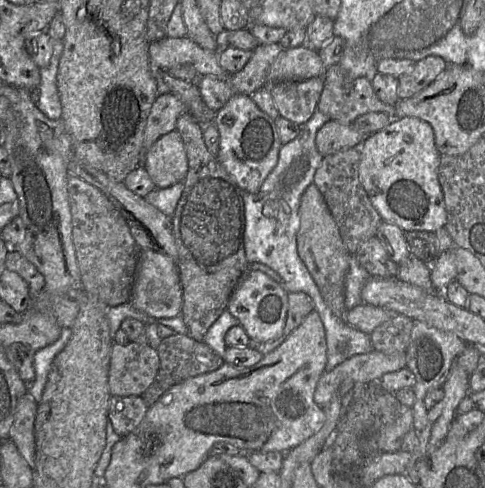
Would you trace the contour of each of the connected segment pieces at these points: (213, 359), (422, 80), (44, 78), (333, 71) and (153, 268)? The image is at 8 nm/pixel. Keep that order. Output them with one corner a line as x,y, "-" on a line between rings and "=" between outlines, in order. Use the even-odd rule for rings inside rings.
180,333
162,339
157,351
160,358
158,374
152,385
142,395
148,407
153,406
172,386
188,378
217,370
225,362
224,358
218,355
204,341
197,341
189,335
=
428,56
415,62
414,67
398,77
398,98
411,98
433,83
449,64
439,56
=
50,36
52,47
51,61
48,67
40,69
40,99
37,108
50,120
61,119
62,108
57,90
57,74
63,52
63,40
=
339,64
327,68
323,78
324,89
317,110
328,115
330,120
352,124
358,117
369,112
394,116
394,105
386,104
378,98
368,78
357,78
350,90
=
142,250
129,302
135,309
154,319
180,316
183,308
183,289
177,263
164,253

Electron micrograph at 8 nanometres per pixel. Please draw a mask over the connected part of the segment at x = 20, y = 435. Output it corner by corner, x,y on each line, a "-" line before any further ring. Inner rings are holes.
28,392
19,399
9,438
15,443
19,453
33,471
36,465
35,418
37,409
37,402

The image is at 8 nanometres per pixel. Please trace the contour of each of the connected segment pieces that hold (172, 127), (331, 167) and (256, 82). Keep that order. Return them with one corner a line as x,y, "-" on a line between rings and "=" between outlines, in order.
173,93
156,98
144,131
145,155
159,138
176,130
177,120
184,112
188,112
185,104
=
356,147
324,157
314,177
314,184
322,193
339,228
343,243
351,255
356,254
362,242
376,235
383,221
361,183
360,157
360,150
=
280,43
259,44
248,63
239,72
229,74
227,77
200,76
197,84
205,104
216,112
237,94
253,95
259,89
268,87
267,76
270,67
284,50

